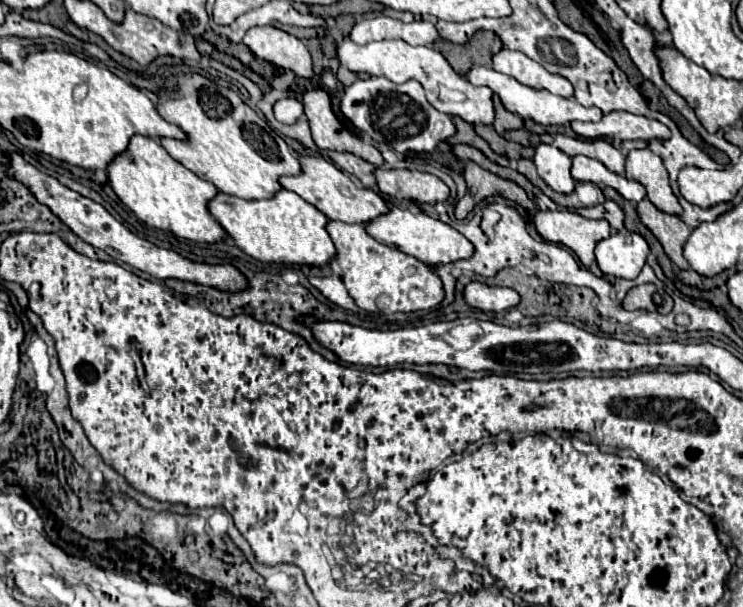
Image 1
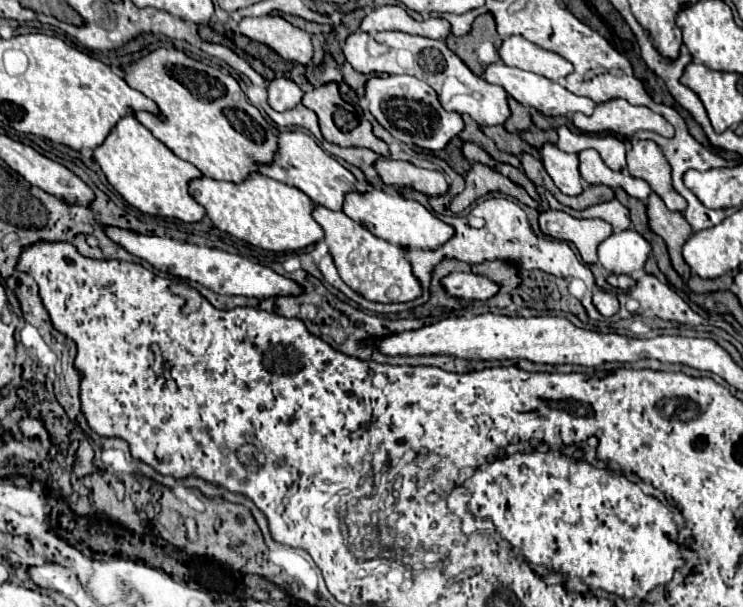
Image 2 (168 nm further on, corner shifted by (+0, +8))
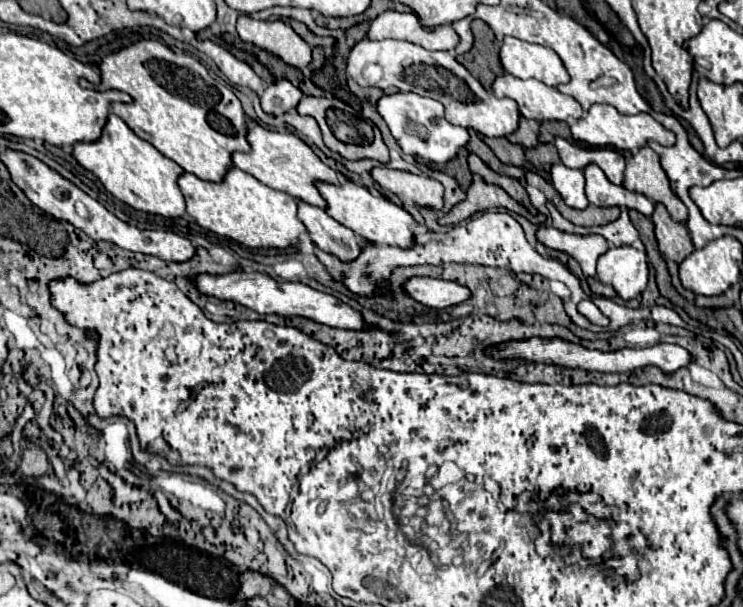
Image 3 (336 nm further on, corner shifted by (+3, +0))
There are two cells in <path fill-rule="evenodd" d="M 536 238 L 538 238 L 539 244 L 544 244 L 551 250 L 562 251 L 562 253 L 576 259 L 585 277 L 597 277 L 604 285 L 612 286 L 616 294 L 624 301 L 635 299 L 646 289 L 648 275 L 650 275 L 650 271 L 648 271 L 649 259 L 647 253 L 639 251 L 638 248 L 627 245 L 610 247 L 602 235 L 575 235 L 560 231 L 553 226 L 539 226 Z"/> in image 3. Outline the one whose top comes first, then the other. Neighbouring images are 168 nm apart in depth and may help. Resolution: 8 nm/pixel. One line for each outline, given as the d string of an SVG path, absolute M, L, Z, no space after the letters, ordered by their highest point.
M539 226L536 232L539 244L562 251L578 261L585 277L597 277L597 262L610 248L602 235L575 235L565 233L553 226Z
M611 246L597 262L597 278L615 289L624 301L641 295L648 283L649 259L638 248Z

